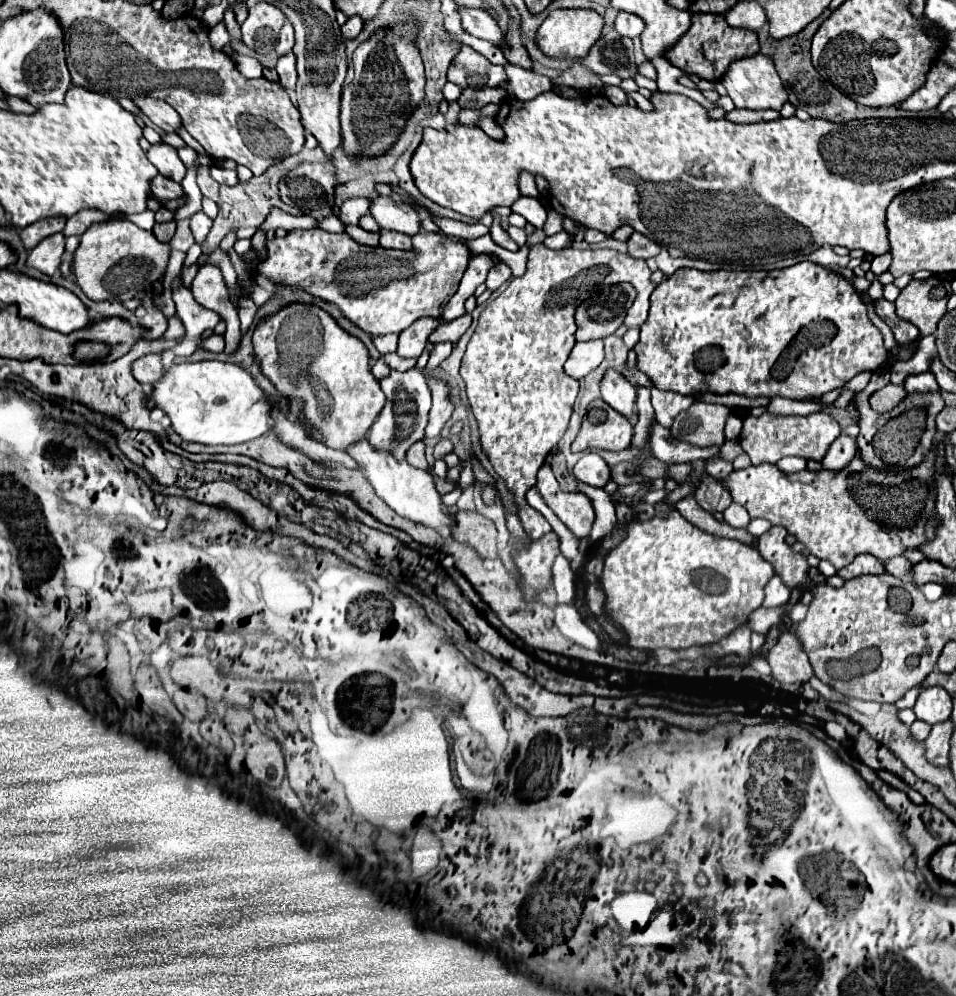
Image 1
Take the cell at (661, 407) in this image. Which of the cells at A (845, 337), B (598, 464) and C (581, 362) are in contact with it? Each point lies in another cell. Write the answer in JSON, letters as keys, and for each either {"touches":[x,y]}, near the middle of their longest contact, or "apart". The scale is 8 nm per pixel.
{"A":{"touches":[674,391]},"B":"apart","C":"apart"}

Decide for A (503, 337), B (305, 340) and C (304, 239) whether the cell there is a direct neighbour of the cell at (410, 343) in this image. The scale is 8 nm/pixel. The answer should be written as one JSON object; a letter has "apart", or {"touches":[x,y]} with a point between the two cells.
{"A":"apart","B":"apart","C":{"touches":[416,320]}}

